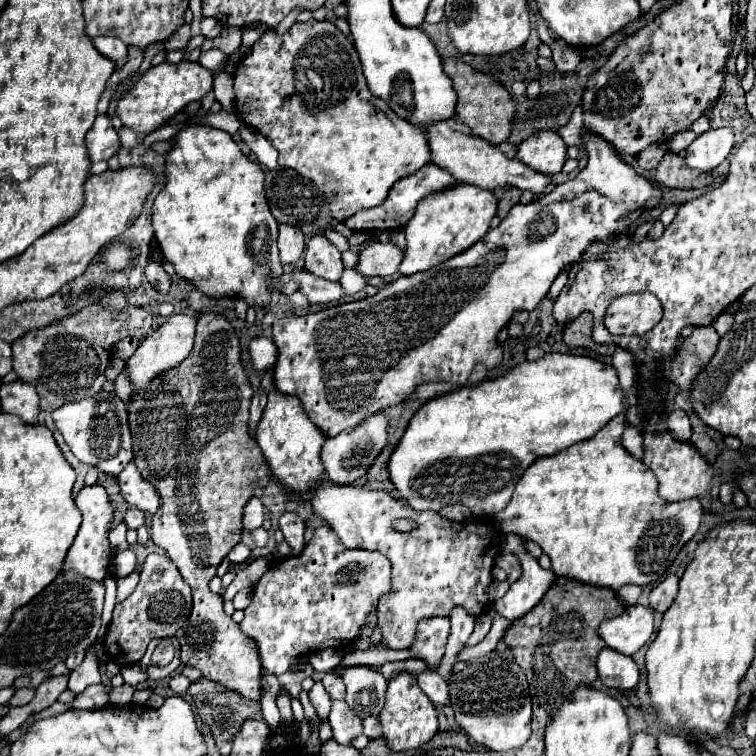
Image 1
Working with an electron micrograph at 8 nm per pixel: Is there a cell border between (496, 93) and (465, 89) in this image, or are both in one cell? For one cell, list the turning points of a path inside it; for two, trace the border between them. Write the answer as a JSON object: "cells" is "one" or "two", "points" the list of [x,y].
{"cells":"one","points":[[477,96]]}

